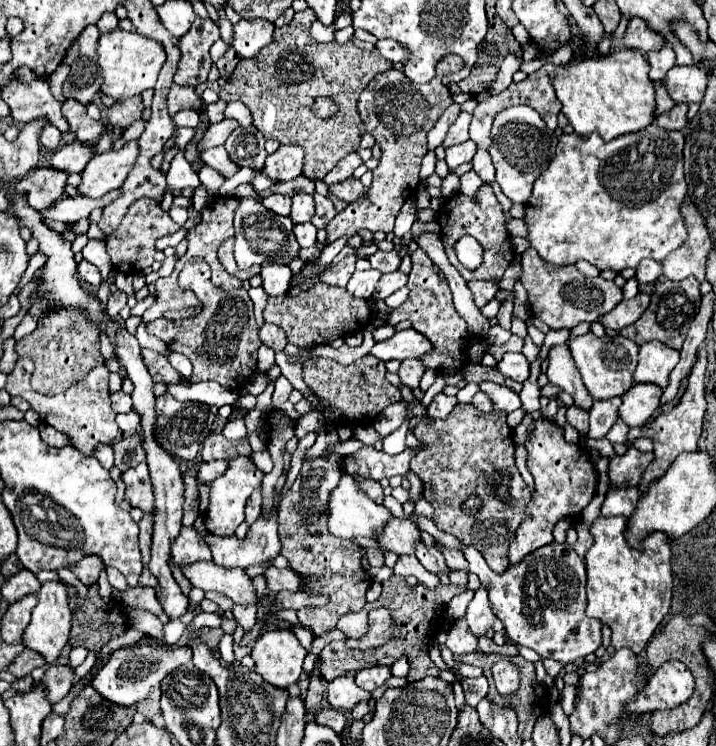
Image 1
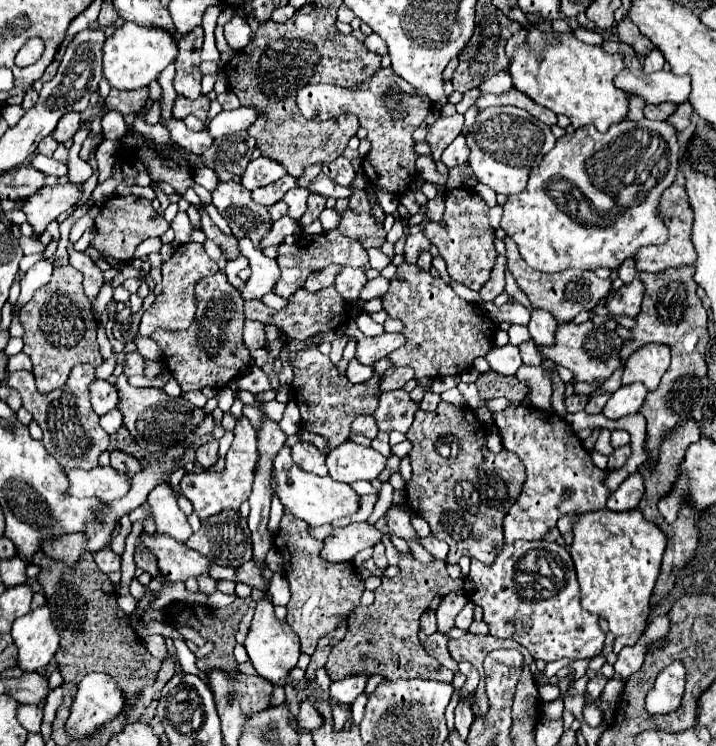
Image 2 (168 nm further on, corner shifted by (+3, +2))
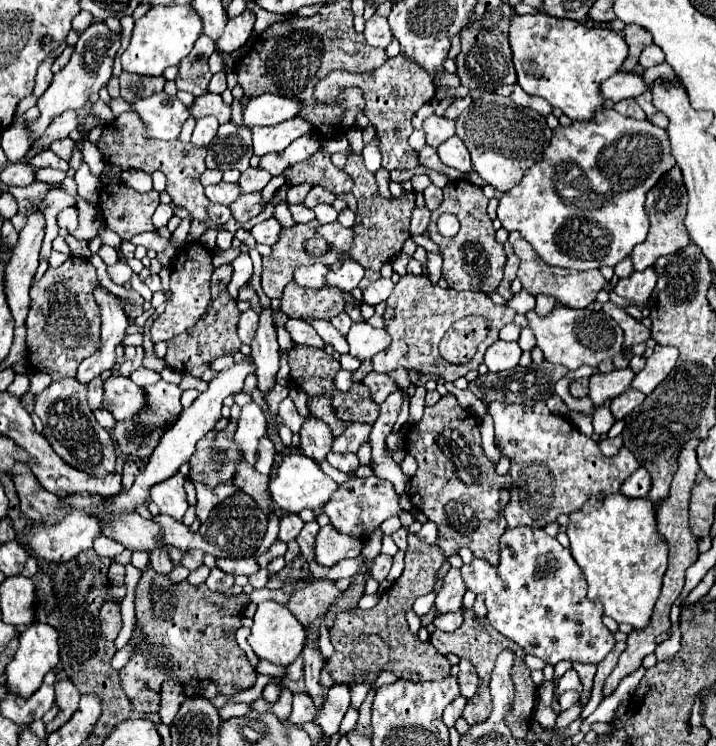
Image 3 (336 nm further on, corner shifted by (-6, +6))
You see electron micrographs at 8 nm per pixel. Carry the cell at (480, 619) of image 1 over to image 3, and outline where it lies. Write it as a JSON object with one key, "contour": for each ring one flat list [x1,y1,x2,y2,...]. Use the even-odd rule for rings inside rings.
{"contour":[[450,612,450,614,438,614,432,620,432,626,442,632,454,632,456,628,460,628,460,622,462,622,462,612]]}

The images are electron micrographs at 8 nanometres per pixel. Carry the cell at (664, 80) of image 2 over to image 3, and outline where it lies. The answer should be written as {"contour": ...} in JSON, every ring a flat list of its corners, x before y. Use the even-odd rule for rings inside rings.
{"contour":[[618,72,612,78,608,78,606,82,600,84,600,92,604,94,604,100,610,104,616,104,624,98,634,98,644,94,648,88,652,88,650,84,644,84,640,74,632,74,632,72]]}

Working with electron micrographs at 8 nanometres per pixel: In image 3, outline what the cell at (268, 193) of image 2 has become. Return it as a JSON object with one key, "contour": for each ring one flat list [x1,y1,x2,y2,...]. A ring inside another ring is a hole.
{"contour":[[260,192,242,194,242,196,236,198,236,202,232,202,232,206,228,206,228,208,230,208,232,216,234,216,240,224,248,222,250,218,258,216,258,214,264,210,264,206,260,204]]}

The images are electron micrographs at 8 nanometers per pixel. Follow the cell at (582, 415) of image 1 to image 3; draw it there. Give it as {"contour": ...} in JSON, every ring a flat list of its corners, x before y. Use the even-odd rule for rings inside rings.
{"contour":[[580,378,580,380,570,382,570,394,572,394,574,398,584,398,584,396,588,396,588,378]]}

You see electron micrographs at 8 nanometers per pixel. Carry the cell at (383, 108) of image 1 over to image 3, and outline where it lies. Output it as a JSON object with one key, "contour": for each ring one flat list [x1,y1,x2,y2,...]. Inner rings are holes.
{"contour":[[400,52,394,58,388,58,380,68,372,72,362,72,362,74,350,74,344,70,330,72,326,78,322,78,316,86,316,100,318,102,334,102,340,92,346,86,360,86,364,92,366,100,366,118,370,124,376,128,376,134,380,138,380,148,382,148,382,166,386,170,406,170,406,168,416,168,418,166,418,154,410,148,408,136,412,134,412,124,410,118,414,112,430,102,434,98,434,84,416,62,408,62,404,54]]}

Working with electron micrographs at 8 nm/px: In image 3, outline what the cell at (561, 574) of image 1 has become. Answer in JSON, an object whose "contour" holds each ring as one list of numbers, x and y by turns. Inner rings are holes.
{"contour":[[512,528,500,538,500,562,492,566,484,558,474,558,460,568,468,590,484,594,488,622,546,664,576,660,598,664,612,648,612,632,602,624,602,608,586,598,586,578,570,550,548,536,542,528]]}

